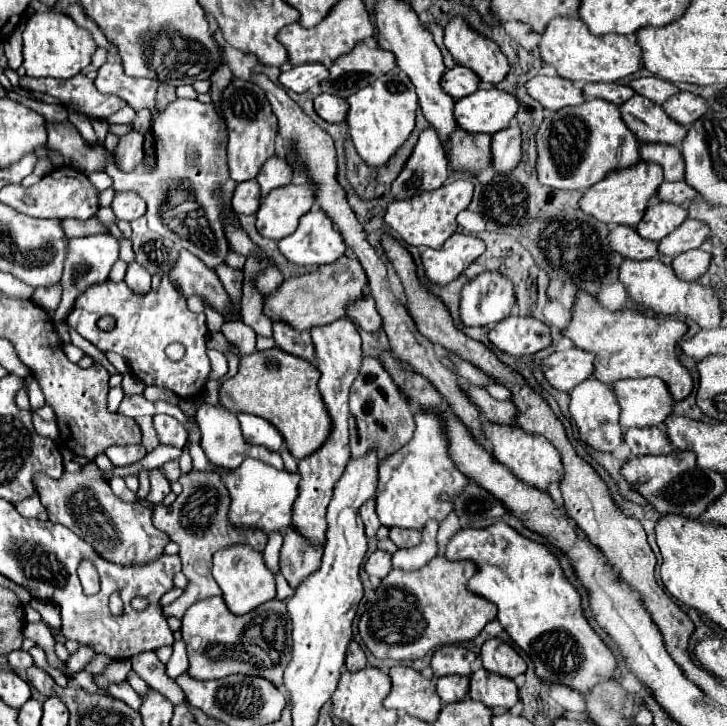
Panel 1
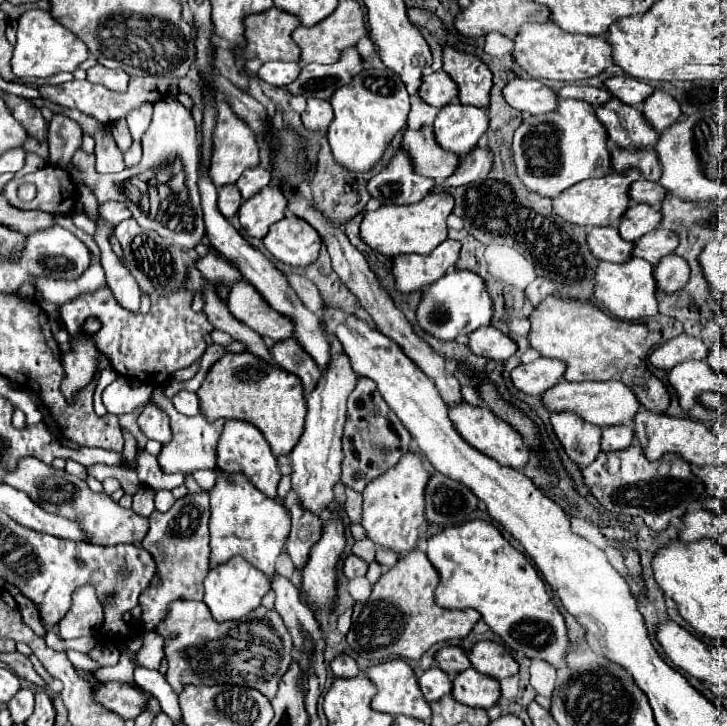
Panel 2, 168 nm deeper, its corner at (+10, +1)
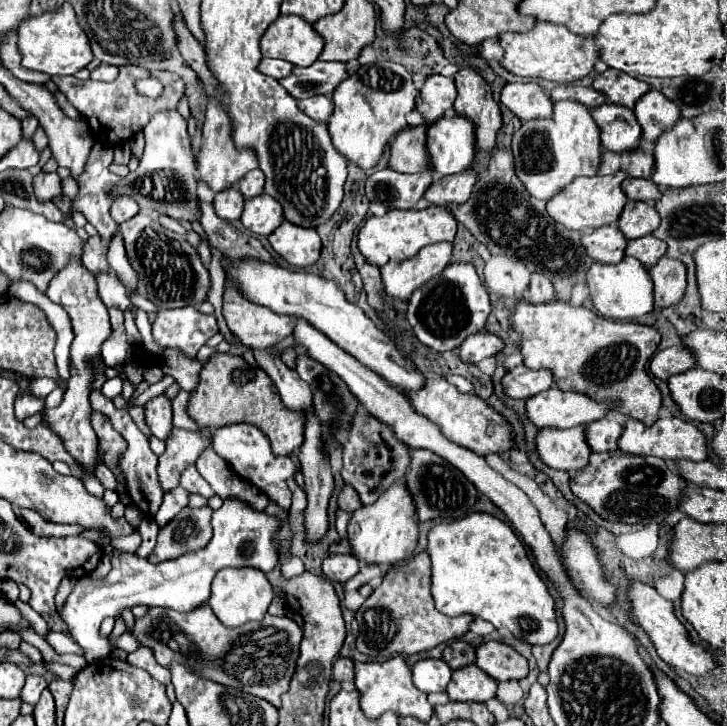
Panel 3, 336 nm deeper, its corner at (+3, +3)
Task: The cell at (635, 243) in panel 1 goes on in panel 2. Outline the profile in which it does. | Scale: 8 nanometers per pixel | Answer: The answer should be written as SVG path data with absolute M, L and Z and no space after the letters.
M593 227L587 233L587 245L597 259L611 263L627 261L633 251L633 243L621 239L615 227Z

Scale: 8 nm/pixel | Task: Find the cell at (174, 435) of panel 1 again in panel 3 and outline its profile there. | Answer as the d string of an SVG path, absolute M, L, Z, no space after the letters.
M158 395L154 399L150 399L144 407L146 411L146 423L152 431L152 435L156 435L158 439L168 439L170 431L172 431L172 405L170 399L164 395Z

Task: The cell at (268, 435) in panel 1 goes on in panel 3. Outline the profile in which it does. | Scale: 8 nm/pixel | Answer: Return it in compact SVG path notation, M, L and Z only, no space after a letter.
M236 423L236 425L226 425L214 431L214 441L212 449L242 477L248 479L252 485L256 485L262 493L268 495L270 501L274 501L278 507L284 507L286 511L290 509L290 489L286 485L288 477L294 477L296 465L292 463L290 457L276 457L270 449L268 437L254 425L248 423Z

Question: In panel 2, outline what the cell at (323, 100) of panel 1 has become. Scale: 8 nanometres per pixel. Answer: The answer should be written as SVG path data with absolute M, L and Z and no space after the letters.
M307 99L307 109L303 111L301 121L307 129L327 129L333 121L333 109L329 101Z

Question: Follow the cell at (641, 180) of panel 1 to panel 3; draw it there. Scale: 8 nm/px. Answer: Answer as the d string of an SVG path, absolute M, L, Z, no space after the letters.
M618 171L616 175L596 175L596 177L574 179L568 187L564 187L564 191L560 191L558 195L552 197L552 201L548 201L546 205L548 213L558 223L564 223L564 227L578 229L578 231L596 229L602 225L614 225L618 223L618 217L628 201L626 193L622 191L622 181L626 177L628 175L624 171Z

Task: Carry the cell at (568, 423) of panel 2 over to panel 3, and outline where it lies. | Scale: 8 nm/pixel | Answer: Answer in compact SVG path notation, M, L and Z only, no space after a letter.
M584 427L542 429L536 437L536 445L546 465L568 473L584 469L592 455Z

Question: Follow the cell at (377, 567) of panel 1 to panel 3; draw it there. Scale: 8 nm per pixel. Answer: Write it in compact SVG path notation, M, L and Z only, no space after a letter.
M330 555L322 563L322 569L330 581L346 583L360 571L360 561L354 555Z

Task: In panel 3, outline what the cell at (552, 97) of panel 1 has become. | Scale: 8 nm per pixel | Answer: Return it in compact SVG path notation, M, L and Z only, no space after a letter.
M508 83L502 89L502 103L522 121L548 117L554 111L554 101L538 83Z

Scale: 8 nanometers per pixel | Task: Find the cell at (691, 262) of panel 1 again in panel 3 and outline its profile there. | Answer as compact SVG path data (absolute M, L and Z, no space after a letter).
M664 257L650 267L650 277L654 281L656 307L670 307L682 299L686 289L686 267L682 261Z

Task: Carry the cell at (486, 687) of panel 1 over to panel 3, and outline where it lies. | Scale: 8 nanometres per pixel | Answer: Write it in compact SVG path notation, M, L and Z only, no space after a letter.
M470 663L452 673L448 685L450 701L480 701L486 703L496 697L498 681L488 677L476 663Z

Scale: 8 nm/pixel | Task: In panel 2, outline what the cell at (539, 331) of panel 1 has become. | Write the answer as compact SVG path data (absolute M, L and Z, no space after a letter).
M491 325L473 331L469 335L467 347L471 349L471 353L495 361L507 361L517 351L515 341Z

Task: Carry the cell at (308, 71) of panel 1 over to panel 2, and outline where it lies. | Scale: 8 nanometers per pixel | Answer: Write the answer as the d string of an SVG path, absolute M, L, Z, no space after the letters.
M269 61L263 63L263 67L259 69L259 79L275 85L275 87L285 87L291 81L297 79L297 75L301 73L299 63L285 63L285 61Z

